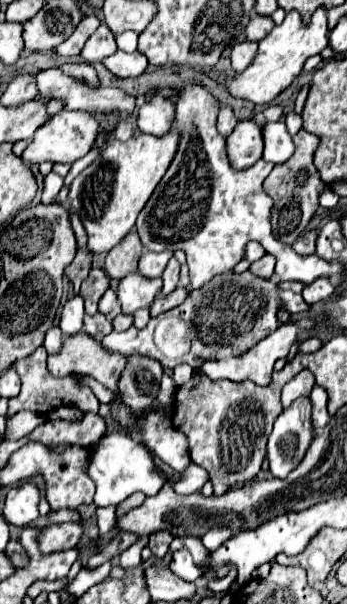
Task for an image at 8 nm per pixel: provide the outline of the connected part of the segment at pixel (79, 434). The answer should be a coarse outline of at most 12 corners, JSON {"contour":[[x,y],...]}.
{"contour":[[99,413],[39,425],[29,441],[87,447],[105,433]]}

